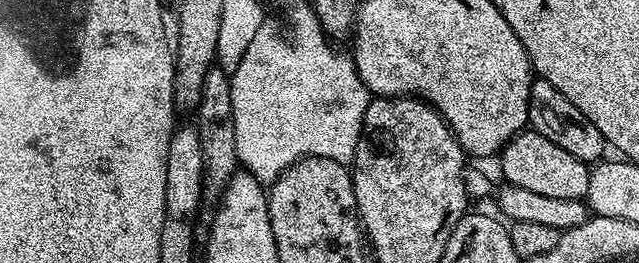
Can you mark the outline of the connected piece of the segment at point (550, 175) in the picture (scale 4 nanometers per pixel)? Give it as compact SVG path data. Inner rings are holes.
M530 130L517 133L503 147L498 160L499 168L503 171L502 179L506 183L522 186L525 190L534 190L537 194L546 194L549 198L583 200L589 190L591 168L584 161L573 158L569 150L561 150L561 146L553 146L549 138Z

